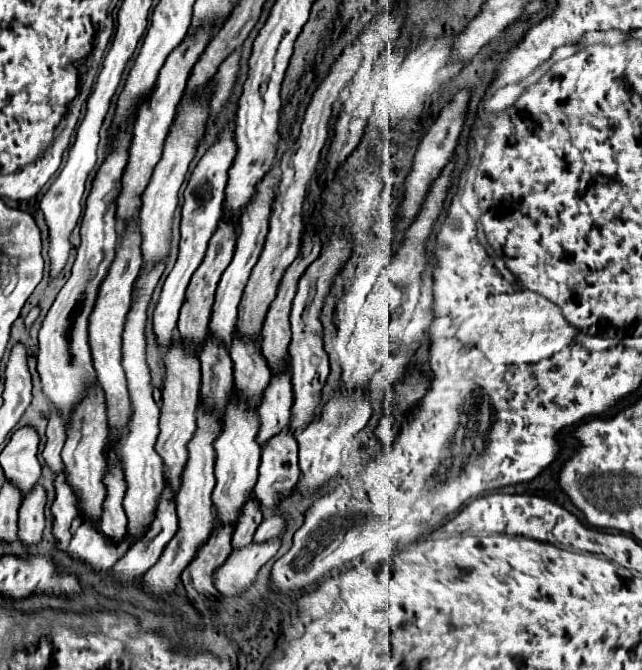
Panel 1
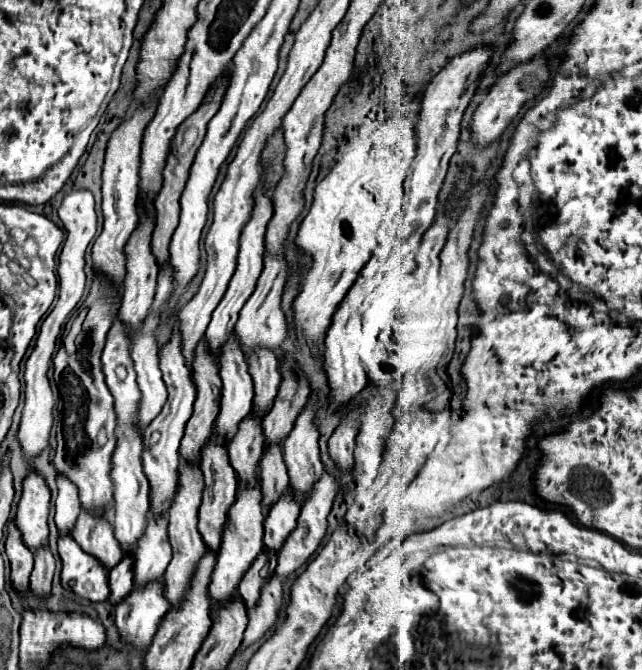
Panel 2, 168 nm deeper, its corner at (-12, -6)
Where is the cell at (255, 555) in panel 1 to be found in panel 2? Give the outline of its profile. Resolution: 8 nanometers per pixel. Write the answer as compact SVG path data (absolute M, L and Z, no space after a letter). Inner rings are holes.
M273 574L263 586L261 586L261 596L253 608L247 610L249 616L249 626L245 630L243 646L255 644L259 638L267 634L267 630L275 624L277 620L277 610L281 608L283 602L283 590L281 590L281 576Z

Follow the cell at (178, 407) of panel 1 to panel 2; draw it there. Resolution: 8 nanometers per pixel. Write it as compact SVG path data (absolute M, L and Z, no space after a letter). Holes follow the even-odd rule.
M181 460L179 464L179 482L177 482L177 492L173 496L171 508L169 508L169 538L171 538L171 548L173 548L173 558L171 564L165 570L165 596L171 604L179 602L189 586L191 574L195 570L195 564L199 556L205 552L205 542L197 530L199 522L199 506L203 500L203 472L199 464L187 464L187 460Z

